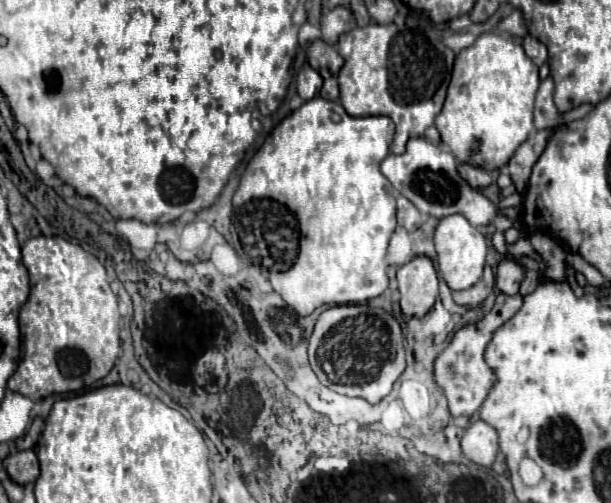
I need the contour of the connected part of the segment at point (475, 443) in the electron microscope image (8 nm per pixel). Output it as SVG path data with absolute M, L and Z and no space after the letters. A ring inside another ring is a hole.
M476 417L470 427L466 427L460 445L466 459L476 465L490 467L498 453L498 435L490 425L486 425L486 421Z

